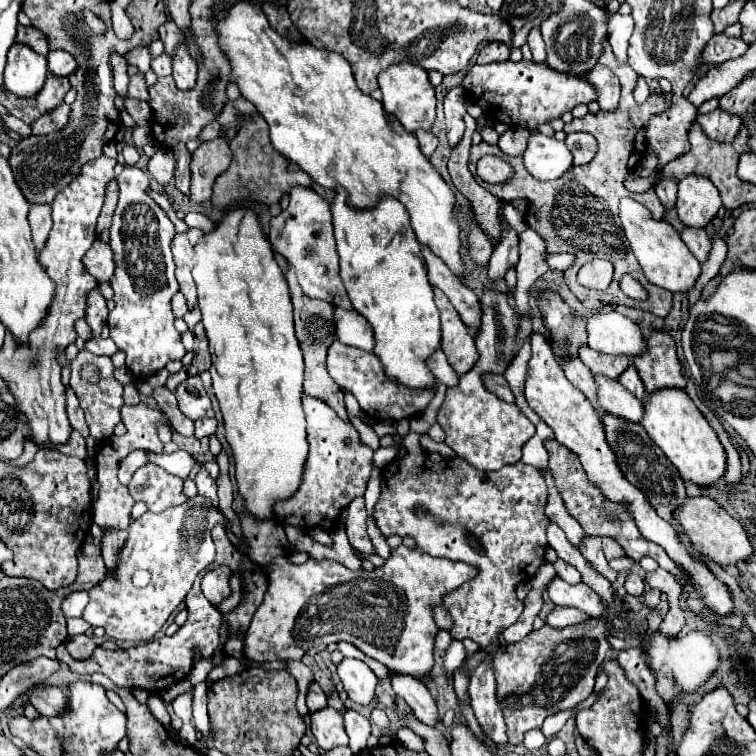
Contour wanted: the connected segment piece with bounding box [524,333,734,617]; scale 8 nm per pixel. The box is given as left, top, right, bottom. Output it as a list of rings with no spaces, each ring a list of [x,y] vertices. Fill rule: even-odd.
[[[538,333],[532,335],[532,359],[528,363],[528,377],[526,377],[524,393],[526,393],[528,405],[540,415],[540,419],[548,427],[552,427],[552,431],[556,435],[556,441],[560,445],[564,445],[566,449],[570,449],[580,459],[580,463],[582,463],[588,479],[596,487],[600,487],[602,495],[608,497],[614,503],[626,505],[628,513],[632,515],[632,519],[634,519],[636,527],[640,529],[640,533],[644,535],[644,539],[652,541],[652,543],[658,543],[668,553],[668,557],[688,573],[692,587],[696,589],[696,593],[700,595],[700,599],[704,601],[704,605],[712,613],[716,613],[720,617],[730,617],[734,613],[734,601],[732,601],[732,593],[728,591],[728,587],[708,569],[708,565],[706,565],[704,559],[696,559],[680,543],[678,531],[656,513],[656,509],[642,495],[642,491],[636,489],[632,483],[628,483],[624,479],[624,473],[620,471],[620,465],[616,461],[616,455],[614,455],[612,447],[606,441],[604,425],[600,423],[596,411],[592,411],[592,405],[588,403],[588,399],[584,399],[584,395],[580,395],[580,391],[576,391],[572,387],[572,383],[568,383],[568,379],[564,379],[564,371],[556,363],[556,359],[552,355],[552,349],[548,347],[546,337],[544,335],[538,335]]]

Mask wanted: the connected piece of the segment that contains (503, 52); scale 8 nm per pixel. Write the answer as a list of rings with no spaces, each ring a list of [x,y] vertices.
[[[490,41],[486,43],[478,53],[478,63],[492,63],[492,61],[506,61],[510,55],[510,45],[502,41]]]

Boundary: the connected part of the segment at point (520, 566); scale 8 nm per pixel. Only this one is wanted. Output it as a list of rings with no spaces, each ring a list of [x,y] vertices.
[[[408,433],[402,439],[402,447],[406,449],[406,455],[390,461],[384,467],[382,493],[374,509],[376,525],[386,537],[412,537],[416,545],[432,557],[462,561],[476,567],[478,575],[472,581],[460,585],[456,591],[446,593],[442,597],[442,605],[448,609],[454,621],[450,629],[450,635],[454,639],[470,637],[480,645],[480,649],[496,645],[500,631],[516,623],[522,613],[522,601],[516,597],[514,587],[520,581],[526,581],[526,577],[534,575],[536,569],[544,563],[544,551],[548,547],[546,527],[550,523],[544,515],[544,505],[548,497],[544,477],[536,467],[522,461],[506,465],[500,471],[478,471],[464,459],[452,459],[450,463],[432,463],[428,455],[420,449],[418,433]]]

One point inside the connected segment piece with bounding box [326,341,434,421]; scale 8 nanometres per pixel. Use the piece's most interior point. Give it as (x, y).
(355, 370)

